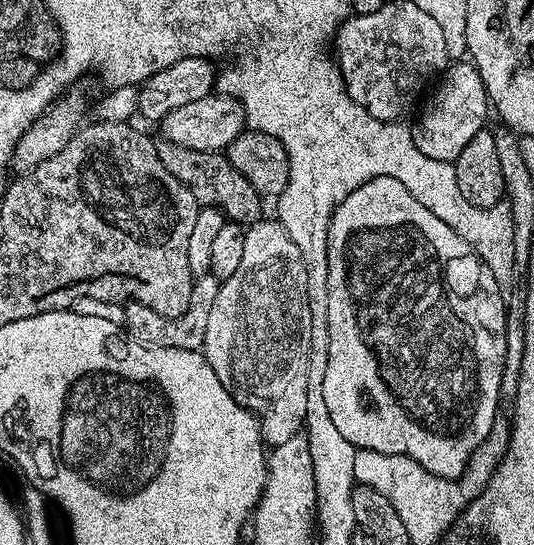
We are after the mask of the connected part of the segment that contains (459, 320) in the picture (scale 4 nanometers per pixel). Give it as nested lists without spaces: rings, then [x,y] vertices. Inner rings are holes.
[[[374,178],[353,192],[347,193],[336,205],[328,227],[328,361],[324,364],[324,377],[318,383],[319,392],[326,400],[331,421],[342,437],[357,450],[398,454],[418,462],[428,472],[443,480],[455,481],[465,475],[468,459],[483,446],[496,424],[496,411],[500,408],[500,387],[504,384],[504,359],[508,356],[510,334],[506,330],[506,296],[495,274],[480,261],[479,252],[467,244],[455,228],[446,226],[442,218],[434,218],[398,178]]]

